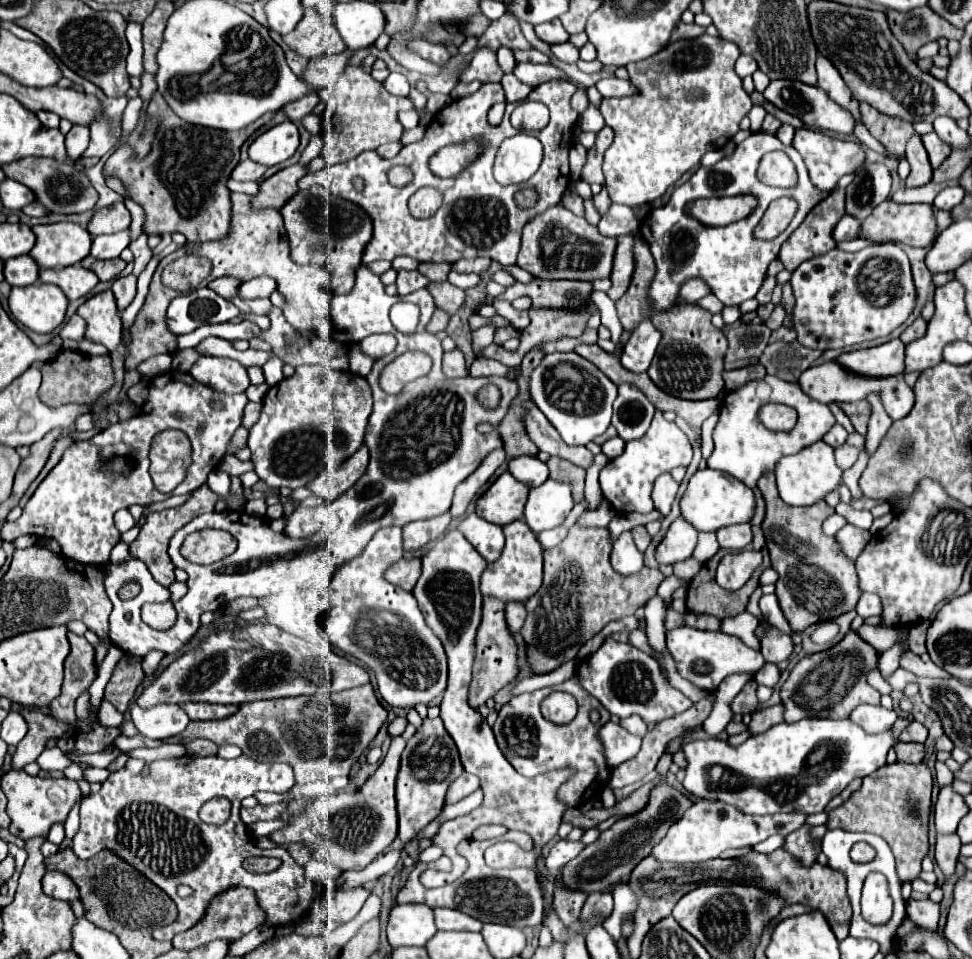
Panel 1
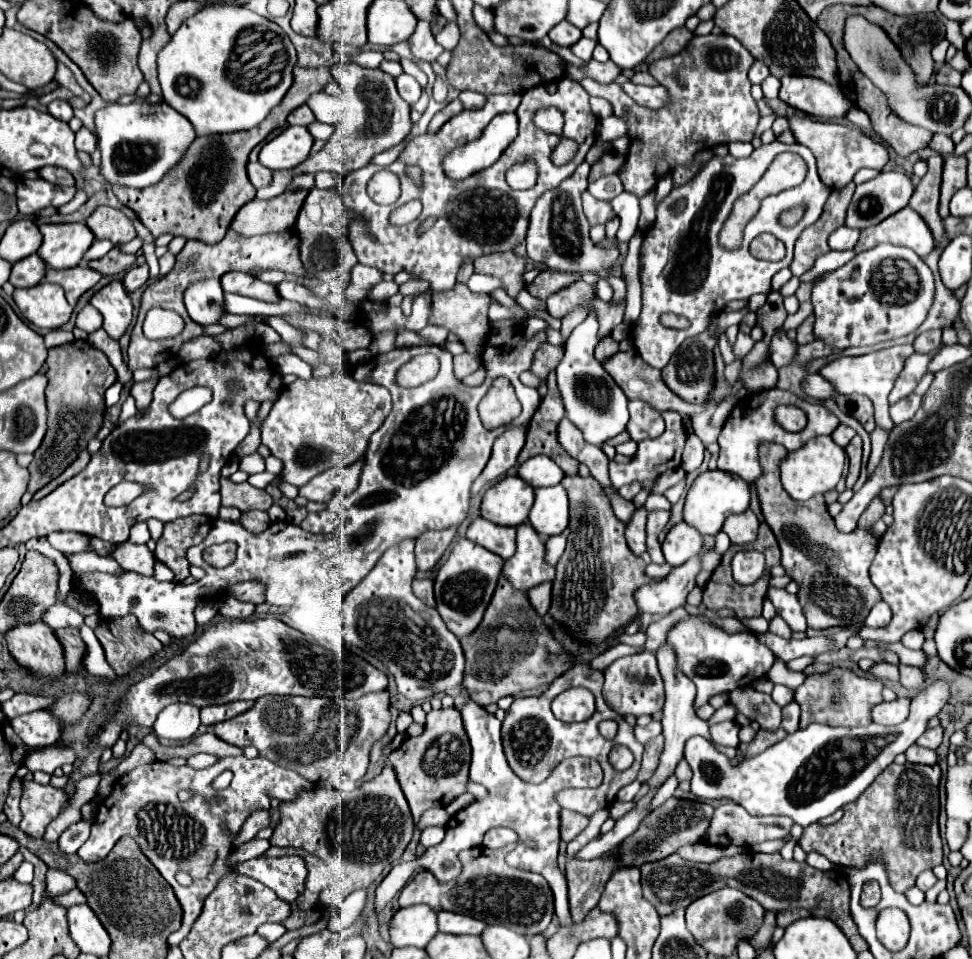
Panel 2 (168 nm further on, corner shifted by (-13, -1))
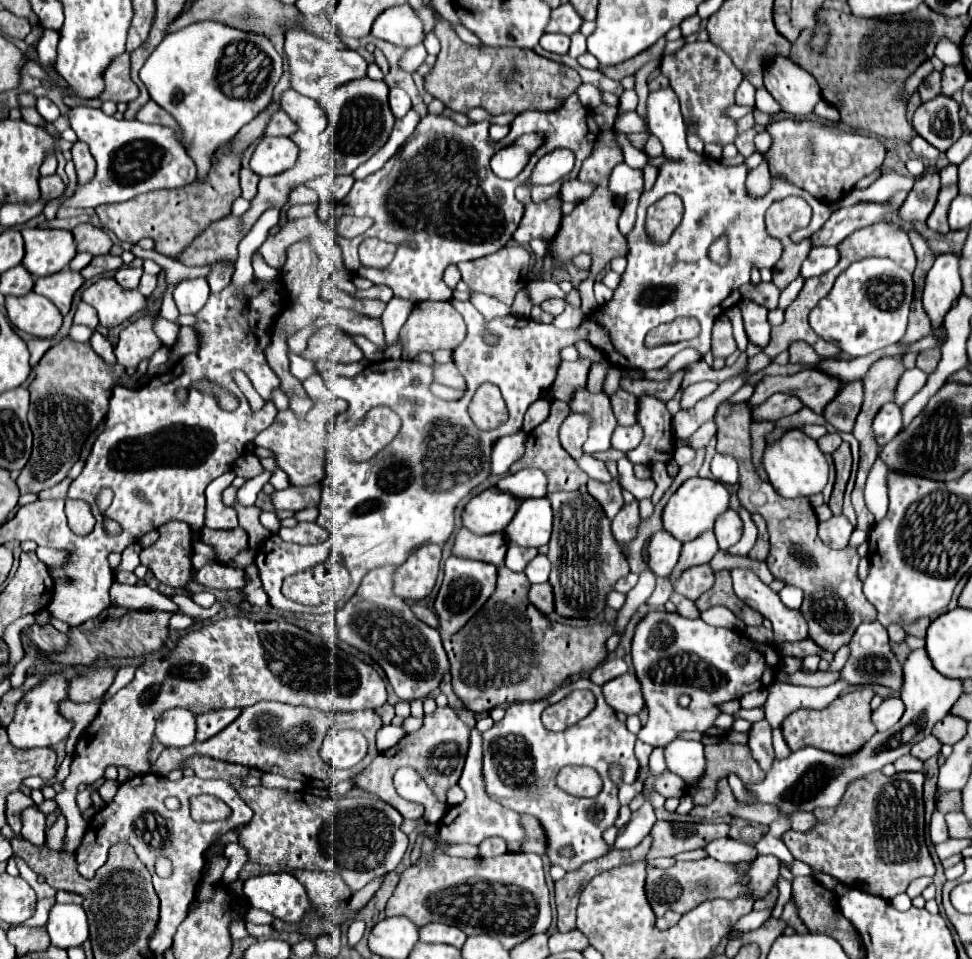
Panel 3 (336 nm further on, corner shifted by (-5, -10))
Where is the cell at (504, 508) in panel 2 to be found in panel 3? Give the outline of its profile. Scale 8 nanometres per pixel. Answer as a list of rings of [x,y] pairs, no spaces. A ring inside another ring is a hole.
[[[496,486],[474,496],[462,514],[464,526],[474,534],[504,532],[514,514],[518,512],[520,500],[508,492],[500,492]]]

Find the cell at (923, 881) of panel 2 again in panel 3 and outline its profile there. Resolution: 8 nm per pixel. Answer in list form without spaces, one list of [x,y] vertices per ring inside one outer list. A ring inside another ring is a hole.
[[[916,878],[916,880],[908,886],[906,894],[908,894],[910,898],[916,898],[916,896],[922,894],[922,890],[924,890],[928,884],[932,884],[932,878]]]

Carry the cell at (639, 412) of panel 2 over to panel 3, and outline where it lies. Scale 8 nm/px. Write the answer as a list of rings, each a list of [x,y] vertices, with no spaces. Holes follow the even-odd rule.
[[[638,424],[618,426],[612,434],[612,448],[622,450],[622,452],[630,452],[642,442],[642,434],[644,434],[644,430],[640,430]]]

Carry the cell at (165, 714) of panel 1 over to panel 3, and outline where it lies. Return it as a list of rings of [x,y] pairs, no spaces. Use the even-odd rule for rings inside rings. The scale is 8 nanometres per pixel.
[[[170,708],[166,710],[156,724],[156,740],[164,746],[172,748],[182,748],[194,742],[196,734],[196,722],[194,714],[184,708]]]

